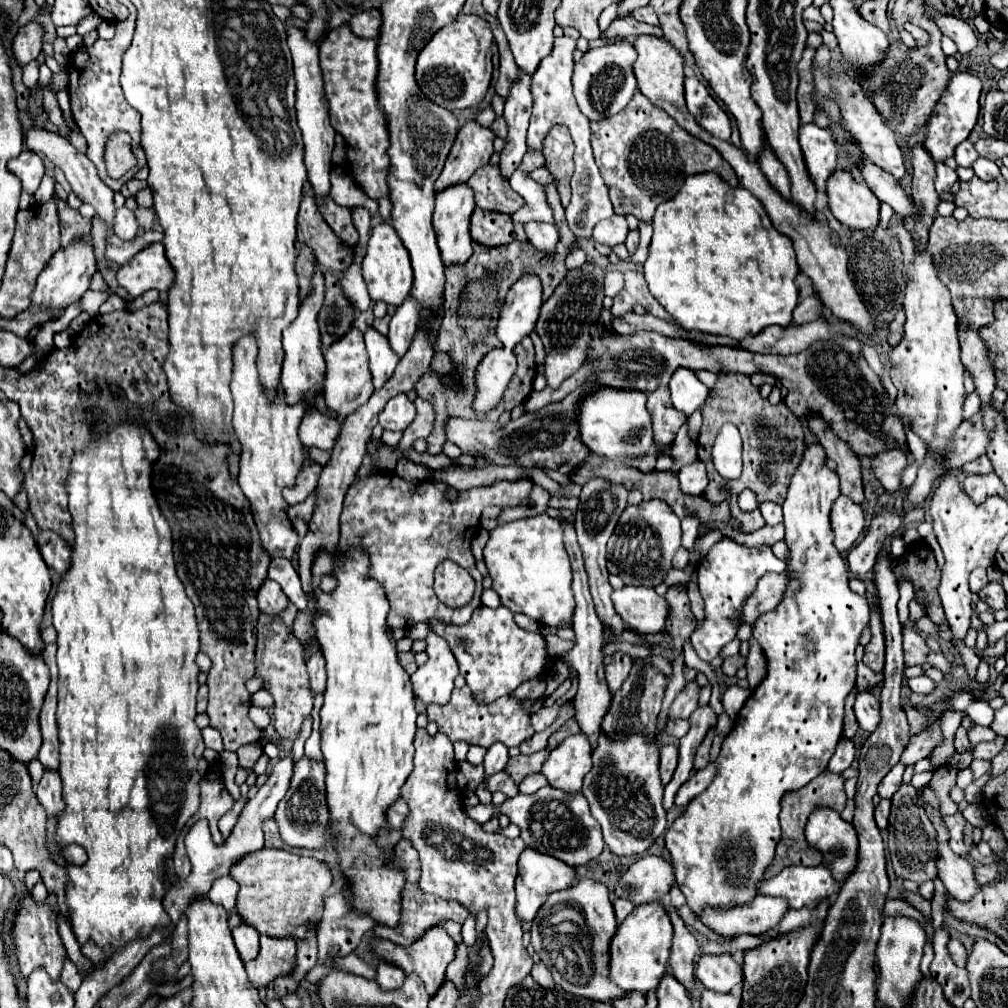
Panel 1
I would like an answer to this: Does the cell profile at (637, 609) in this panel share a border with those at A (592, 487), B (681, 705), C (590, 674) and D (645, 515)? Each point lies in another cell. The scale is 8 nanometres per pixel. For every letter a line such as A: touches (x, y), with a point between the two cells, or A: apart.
A: touches (614, 606)
B: apart
C: apart
D: touches (640, 585)

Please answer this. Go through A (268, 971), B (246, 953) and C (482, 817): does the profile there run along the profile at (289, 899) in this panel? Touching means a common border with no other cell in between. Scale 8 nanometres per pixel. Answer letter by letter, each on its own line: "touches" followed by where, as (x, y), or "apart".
A: touches (279, 936)
B: touches (251, 926)
C: apart

